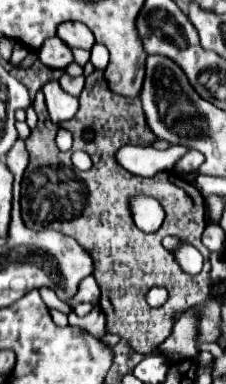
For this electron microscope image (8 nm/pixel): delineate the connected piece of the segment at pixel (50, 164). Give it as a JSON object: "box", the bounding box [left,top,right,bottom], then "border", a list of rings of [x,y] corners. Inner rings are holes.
{"box":[20,69,210,353],"border":[[[96,69],[92,75],[86,77],[86,87],[80,95],[80,111],[74,119],[60,125],[74,133],[74,151],[84,149],[90,153],[94,167],[86,173],[72,167],[72,151],[62,153],[56,147],[56,127],[54,123],[50,123],[46,105],[38,101],[38,105],[34,105],[38,113],[38,125],[26,139],[30,163],[24,173],[20,203],[22,219],[28,227],[36,231],[40,231],[40,227],[54,229],[72,235],[84,249],[88,249],[96,267],[94,277],[102,289],[100,307],[106,313],[108,333],[126,339],[140,353],[152,353],[170,335],[174,315],[202,303],[202,299],[206,299],[206,295],[210,293],[210,251],[200,241],[204,231],[204,201],[190,183],[186,189],[184,181],[172,173],[158,173],[152,179],[136,177],[116,163],[114,153],[122,145],[150,145],[156,139],[146,125],[142,107],[128,109],[128,101],[130,97],[116,95],[108,87],[104,71]],[[86,129],[94,133],[92,141],[84,141]],[[28,171],[30,183],[40,185],[28,185]],[[134,195],[152,195],[162,203],[166,211],[166,221],[156,233],[146,235],[134,225],[132,213],[128,209],[128,201]],[[166,235],[178,235],[190,241],[204,255],[204,269],[198,275],[188,275],[180,271],[174,255],[162,247],[162,239]],[[152,287],[168,289],[168,301],[160,309],[154,309],[146,303],[146,293]]]}

